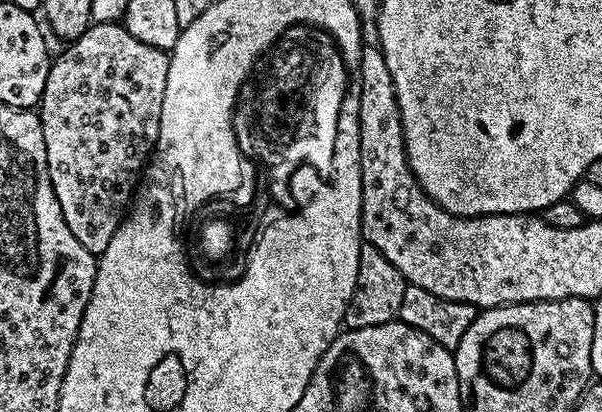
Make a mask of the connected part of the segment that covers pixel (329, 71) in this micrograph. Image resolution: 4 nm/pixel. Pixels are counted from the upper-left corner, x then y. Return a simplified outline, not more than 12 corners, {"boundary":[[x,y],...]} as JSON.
{"boundary":[[294,24],[237,94],[242,156],[283,191],[332,169],[347,91],[333,35]]}

